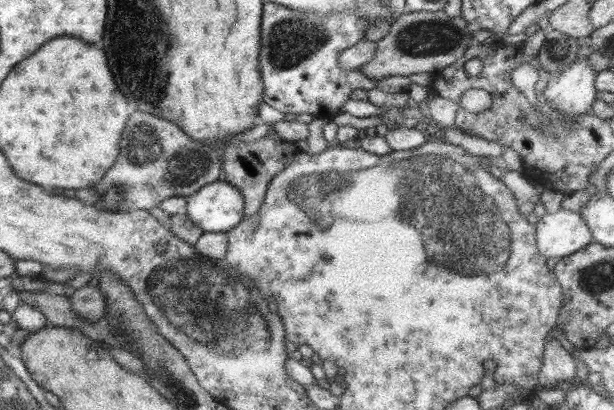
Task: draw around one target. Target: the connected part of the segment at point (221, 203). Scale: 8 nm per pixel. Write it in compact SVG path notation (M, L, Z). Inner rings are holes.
M221 178L190 195L183 212L204 232L226 233L244 218L244 201L240 191Z

